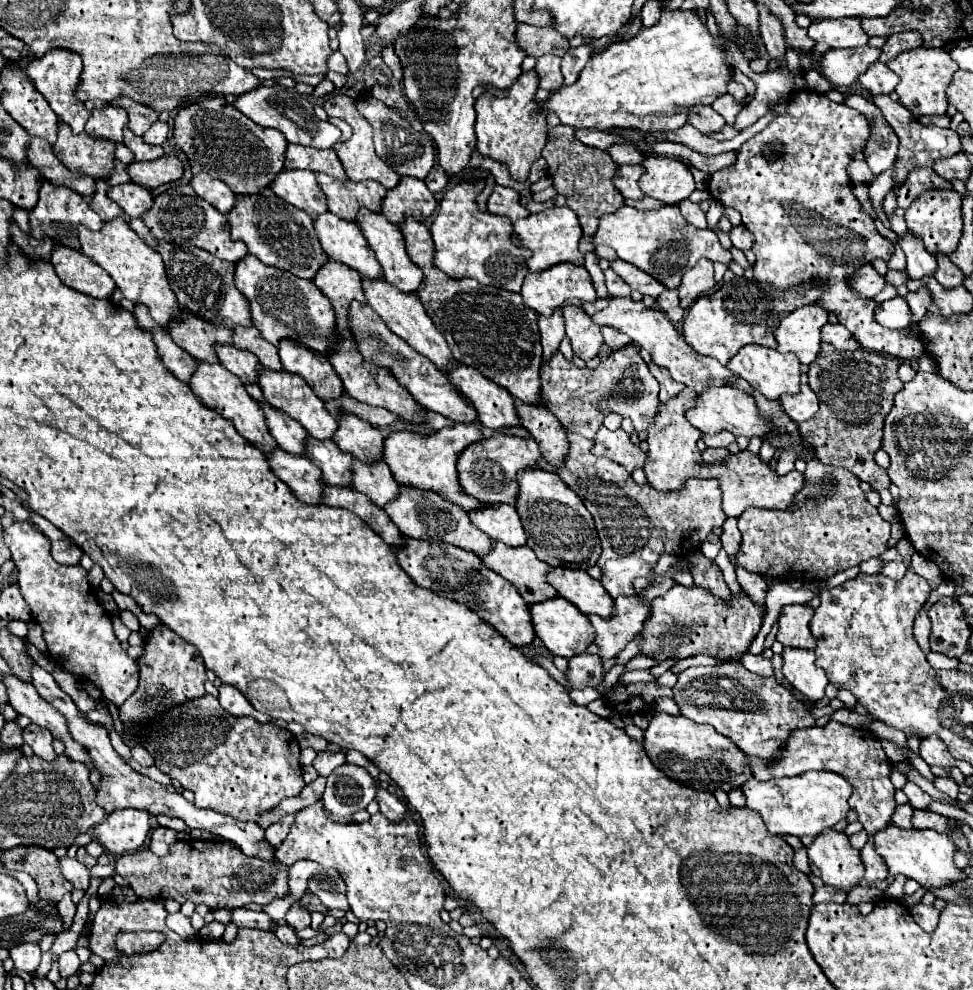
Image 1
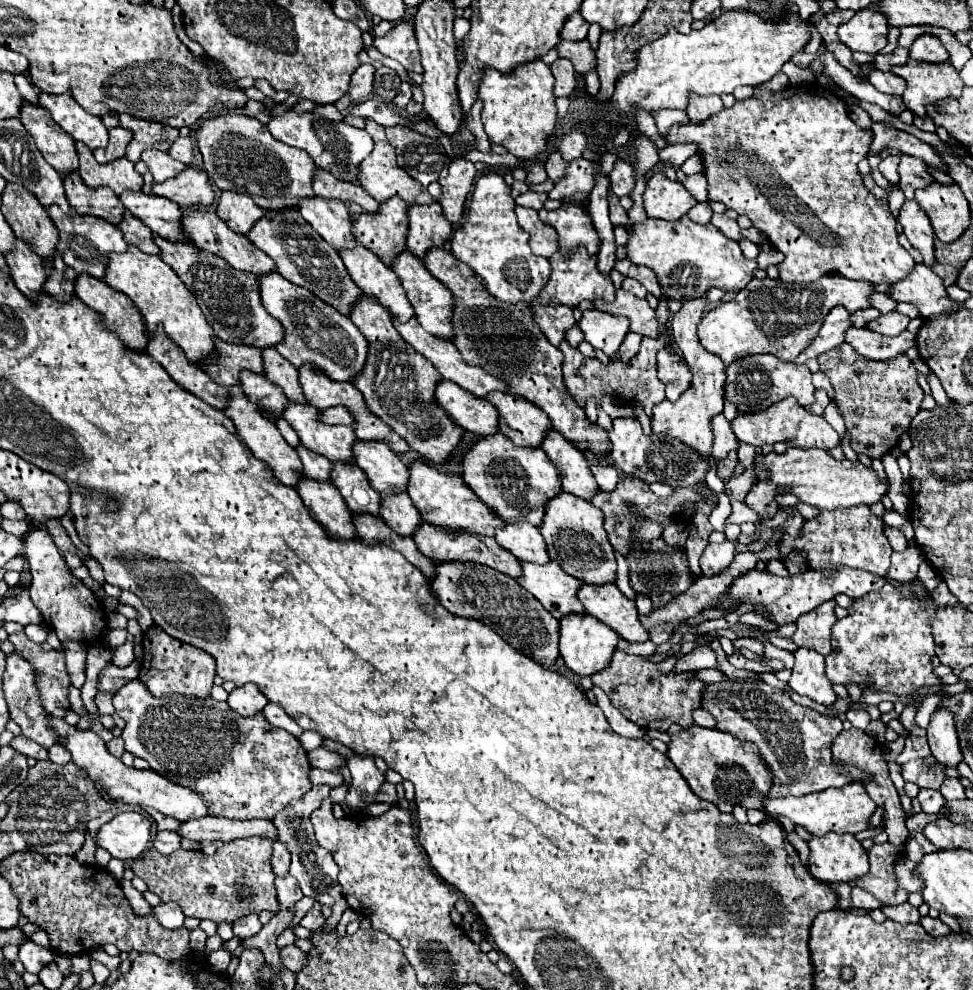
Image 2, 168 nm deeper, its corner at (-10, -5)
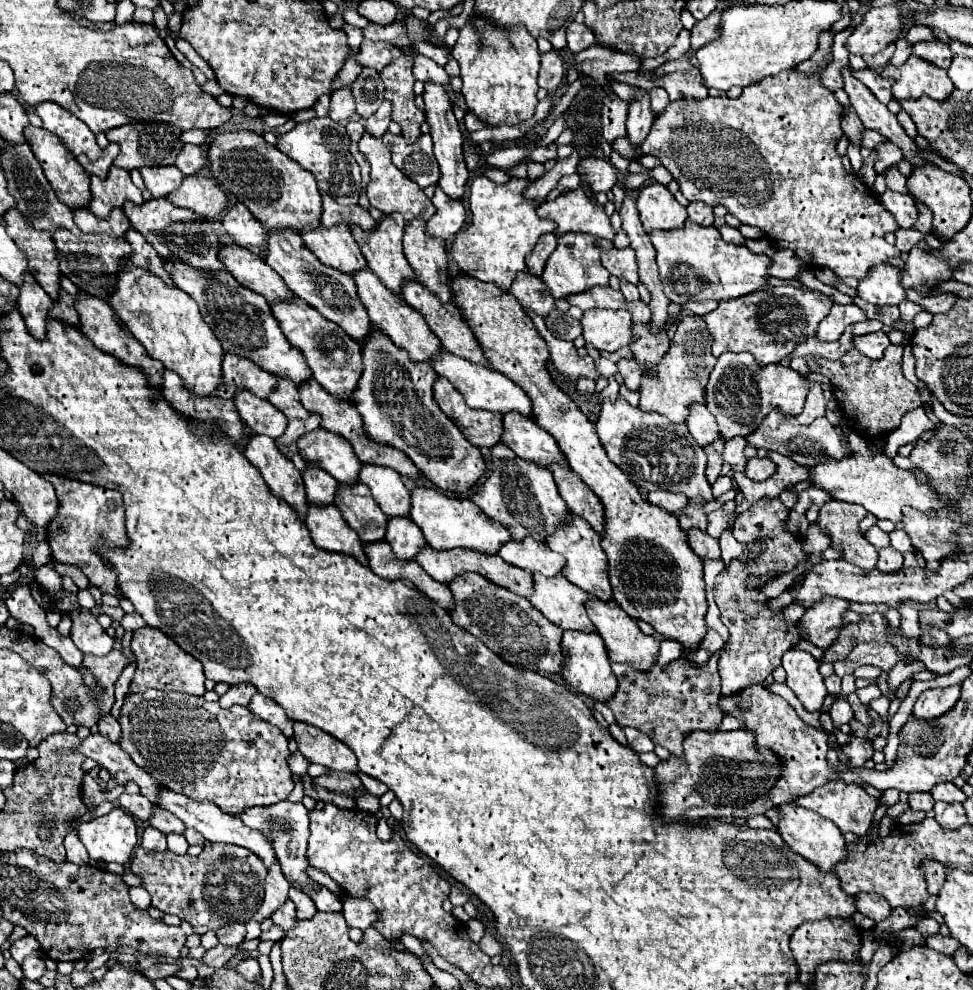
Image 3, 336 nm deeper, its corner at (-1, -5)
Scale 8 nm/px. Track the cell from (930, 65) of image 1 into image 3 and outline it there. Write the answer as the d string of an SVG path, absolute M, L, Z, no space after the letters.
M911 55L901 67L887 65L881 75L893 79L893 97L899 101L917 99L921 95L943 101L953 91L953 81L945 69L935 67L925 59L917 59L915 55Z

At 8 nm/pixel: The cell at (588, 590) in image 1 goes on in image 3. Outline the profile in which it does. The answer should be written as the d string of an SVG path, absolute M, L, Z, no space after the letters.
M589 599L587 607L587 615L593 621L597 633L603 637L609 659L611 661L627 661L633 667L647 671L655 661L657 661L657 653L659 653L659 641L655 641L653 637L645 635L637 623L633 619L629 619L629 615L625 615L625 611L621 611L621 607L617 607L617 603L613 603L613 599L609 603L601 603L597 599Z

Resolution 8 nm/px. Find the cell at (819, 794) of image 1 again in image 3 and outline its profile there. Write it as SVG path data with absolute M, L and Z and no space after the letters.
M841 781L827 783L795 803L833 821L843 833L851 831L855 835L867 833L877 809L877 799L867 795L863 787Z

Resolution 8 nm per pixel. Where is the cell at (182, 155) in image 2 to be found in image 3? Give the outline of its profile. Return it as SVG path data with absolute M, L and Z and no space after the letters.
M187 143L187 145L181 147L181 155L177 155L175 165L177 165L177 169L179 169L183 175L193 175L193 173L197 173L201 167L207 165L205 151L203 151L199 145Z

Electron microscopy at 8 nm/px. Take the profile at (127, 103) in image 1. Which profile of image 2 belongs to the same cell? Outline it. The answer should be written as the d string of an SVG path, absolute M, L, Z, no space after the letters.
M120 115L120 127L130 129L134 133L134 139L126 147L126 159L132 163L140 161L142 151L146 149L158 149L168 151L172 143L178 139L178 129L166 127L164 123L150 123L142 119L134 119L130 115Z

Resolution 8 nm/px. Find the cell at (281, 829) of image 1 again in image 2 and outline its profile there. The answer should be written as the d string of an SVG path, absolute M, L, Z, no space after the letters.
M274 841L274 855L272 855L272 871L278 877L284 877L288 873L288 865L290 865L290 853L286 851L286 847L282 847L282 843Z

